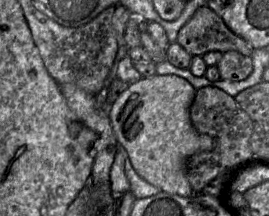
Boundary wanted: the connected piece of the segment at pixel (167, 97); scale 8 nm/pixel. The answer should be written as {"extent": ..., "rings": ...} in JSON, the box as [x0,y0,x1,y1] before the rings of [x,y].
{"extent":[108,75,214,197],"rings":[[[154,75],[130,84],[130,86],[108,106],[108,115],[118,143],[122,146],[136,173],[162,192],[191,197],[195,193],[186,176],[187,159],[198,152],[211,151],[214,139],[199,133],[192,125],[190,108],[196,89],[186,79],[177,75]]]}

